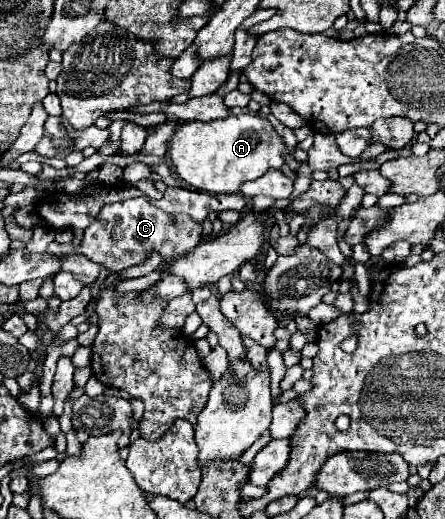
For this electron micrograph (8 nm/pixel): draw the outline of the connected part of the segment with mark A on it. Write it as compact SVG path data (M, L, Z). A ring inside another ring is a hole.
M249 112L229 116L225 120L183 122L173 134L167 154L175 174L193 186L193 190L209 194L233 194L239 192L243 182L265 174L267 168L281 168L285 164L283 154L287 154L287 148L267 118Z

